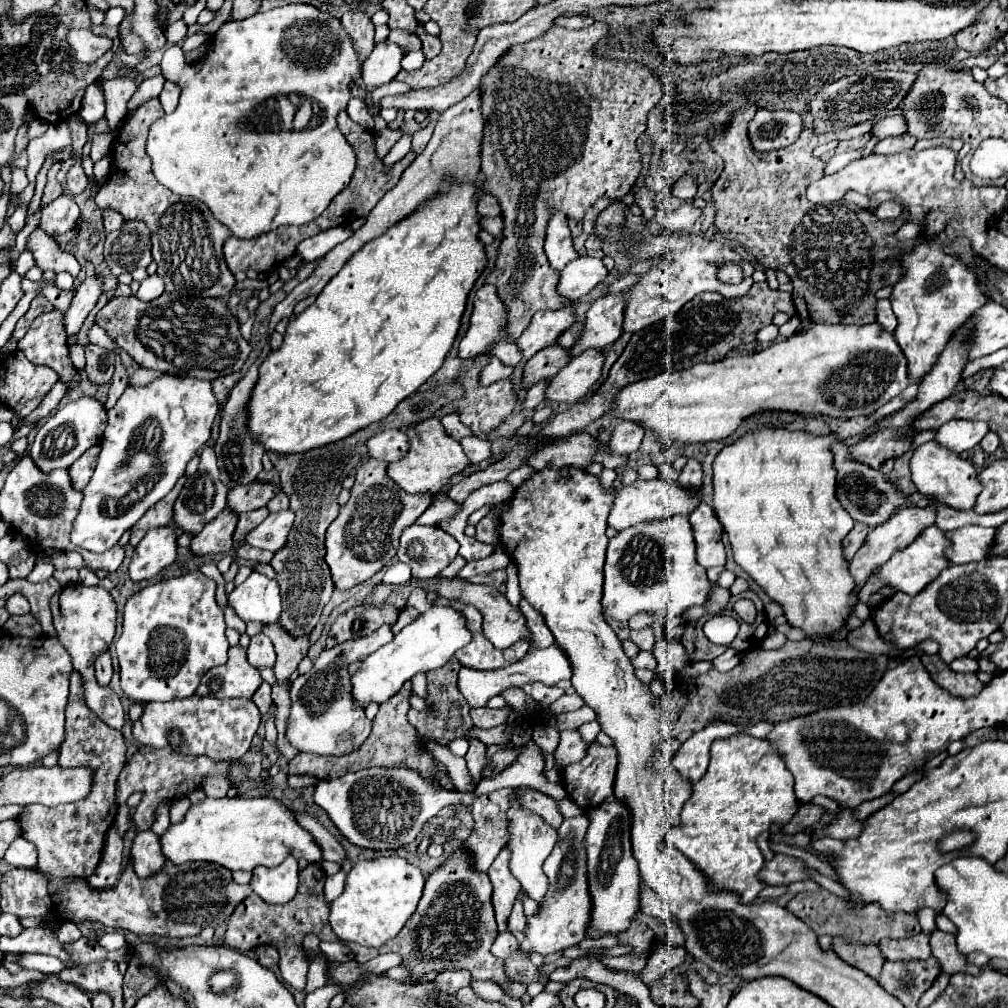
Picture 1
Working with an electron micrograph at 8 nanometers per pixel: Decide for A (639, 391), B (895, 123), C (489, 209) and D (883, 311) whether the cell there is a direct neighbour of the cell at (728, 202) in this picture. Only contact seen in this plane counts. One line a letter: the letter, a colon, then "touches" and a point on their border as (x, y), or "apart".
A: touches (844, 324)
B: touches (881, 119)
C: apart
D: touches (874, 311)

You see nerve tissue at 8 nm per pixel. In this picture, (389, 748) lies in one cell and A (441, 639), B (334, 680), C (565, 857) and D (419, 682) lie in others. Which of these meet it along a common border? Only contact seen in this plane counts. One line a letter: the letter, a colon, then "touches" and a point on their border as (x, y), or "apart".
A: touches (394, 693)
B: touches (343, 754)
C: apart
D: touches (410, 687)

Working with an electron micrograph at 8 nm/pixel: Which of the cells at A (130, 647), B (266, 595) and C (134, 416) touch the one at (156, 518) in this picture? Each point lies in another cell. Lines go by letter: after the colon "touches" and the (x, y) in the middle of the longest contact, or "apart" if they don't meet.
A: apart
B: apart
C: touches (155, 502)

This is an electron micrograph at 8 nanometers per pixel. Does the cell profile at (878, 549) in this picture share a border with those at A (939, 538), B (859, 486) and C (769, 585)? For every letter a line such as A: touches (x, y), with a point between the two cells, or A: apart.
A: touches (893, 553)
B: touches (883, 522)
C: touches (851, 575)

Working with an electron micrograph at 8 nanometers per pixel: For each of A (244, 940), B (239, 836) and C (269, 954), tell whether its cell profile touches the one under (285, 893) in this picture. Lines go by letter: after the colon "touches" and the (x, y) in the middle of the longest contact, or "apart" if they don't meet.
A: touches (282, 903)
B: touches (275, 866)
C: apart

